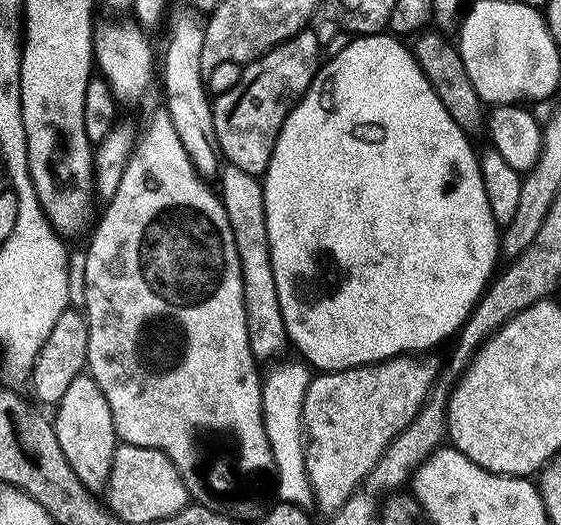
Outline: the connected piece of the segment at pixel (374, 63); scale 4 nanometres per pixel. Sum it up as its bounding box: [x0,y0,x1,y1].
[262,31,501,371]

